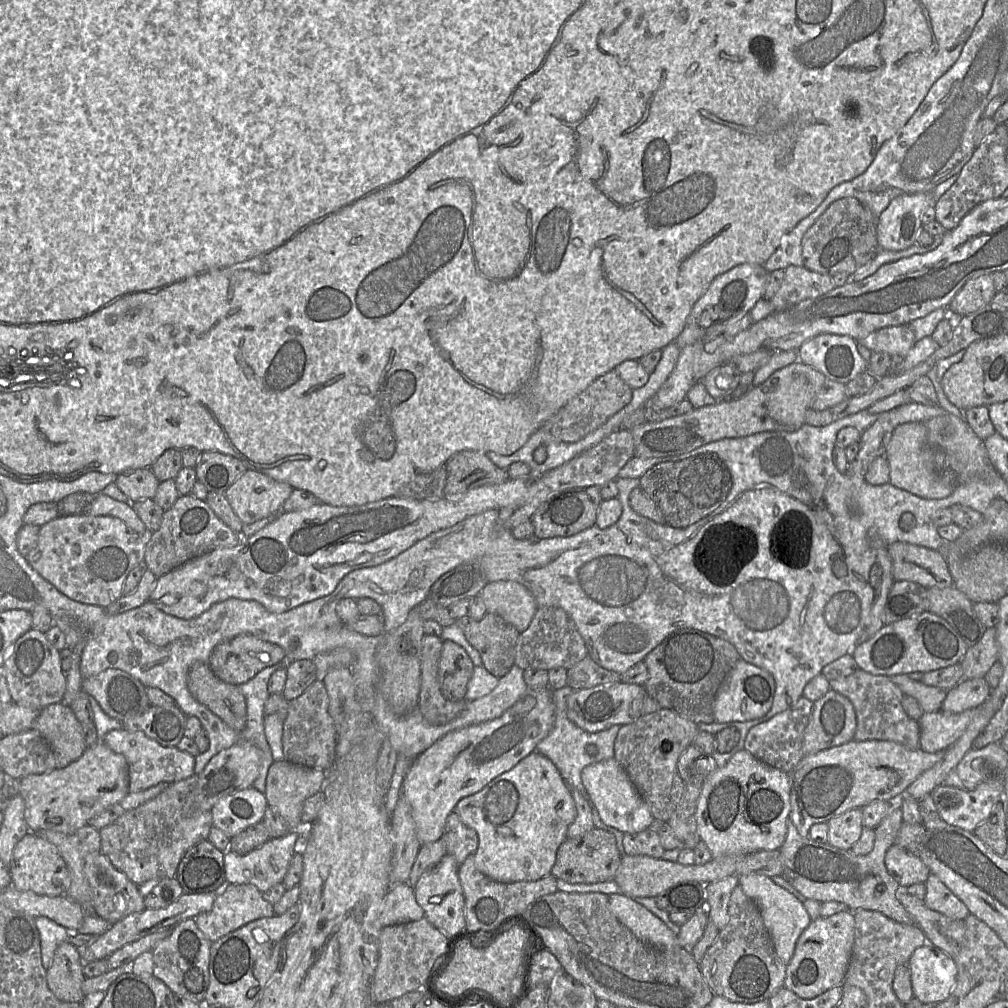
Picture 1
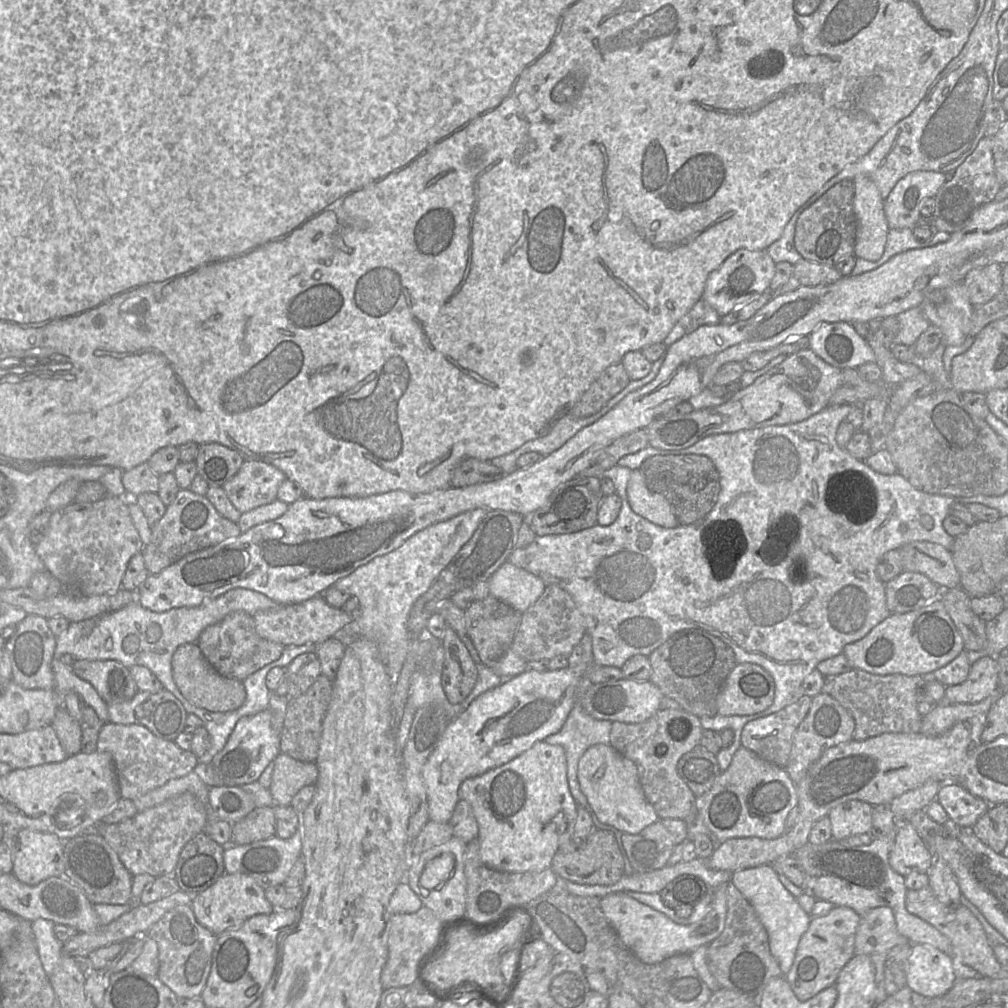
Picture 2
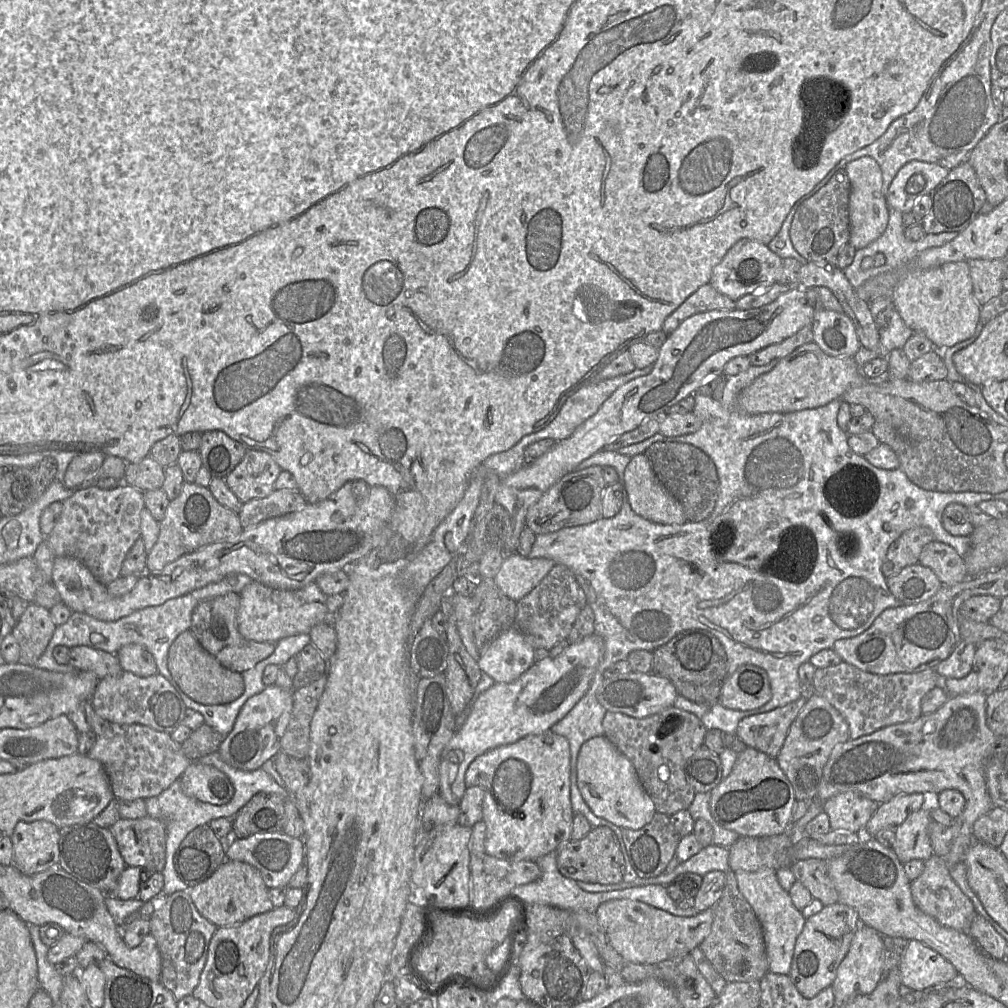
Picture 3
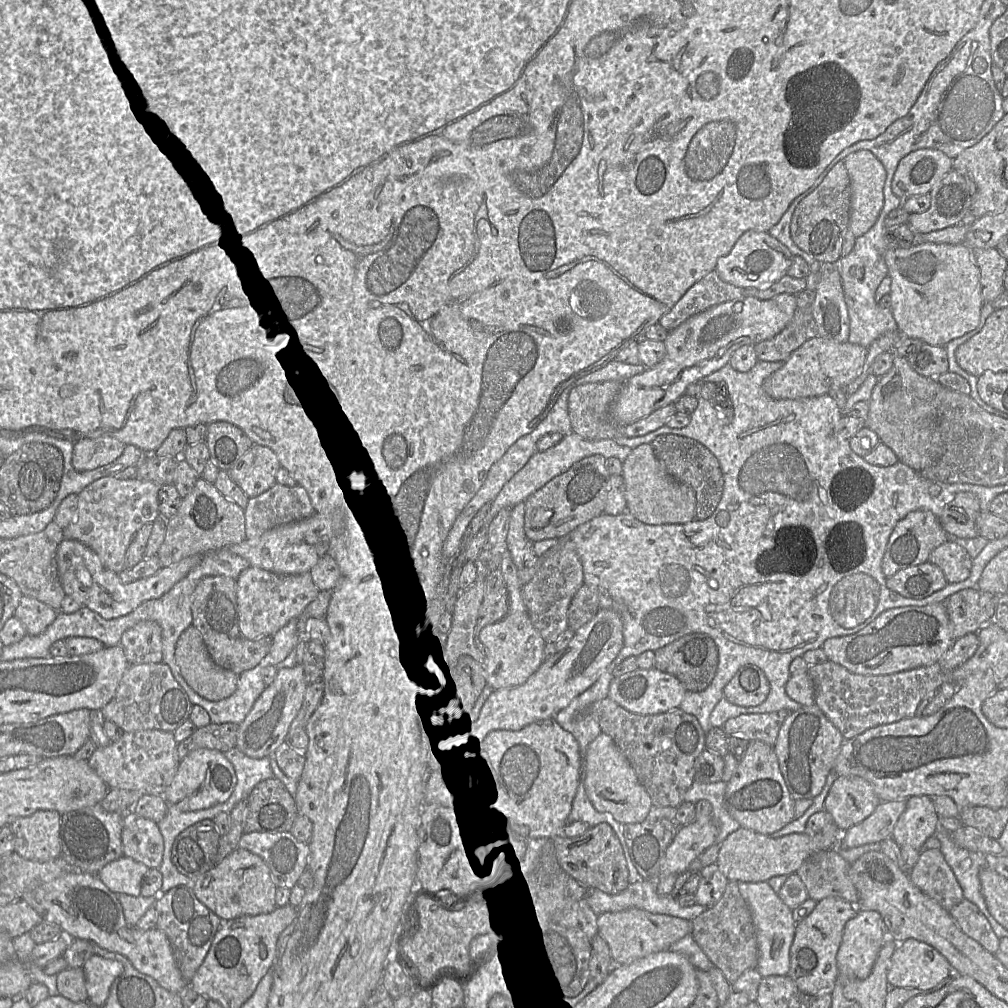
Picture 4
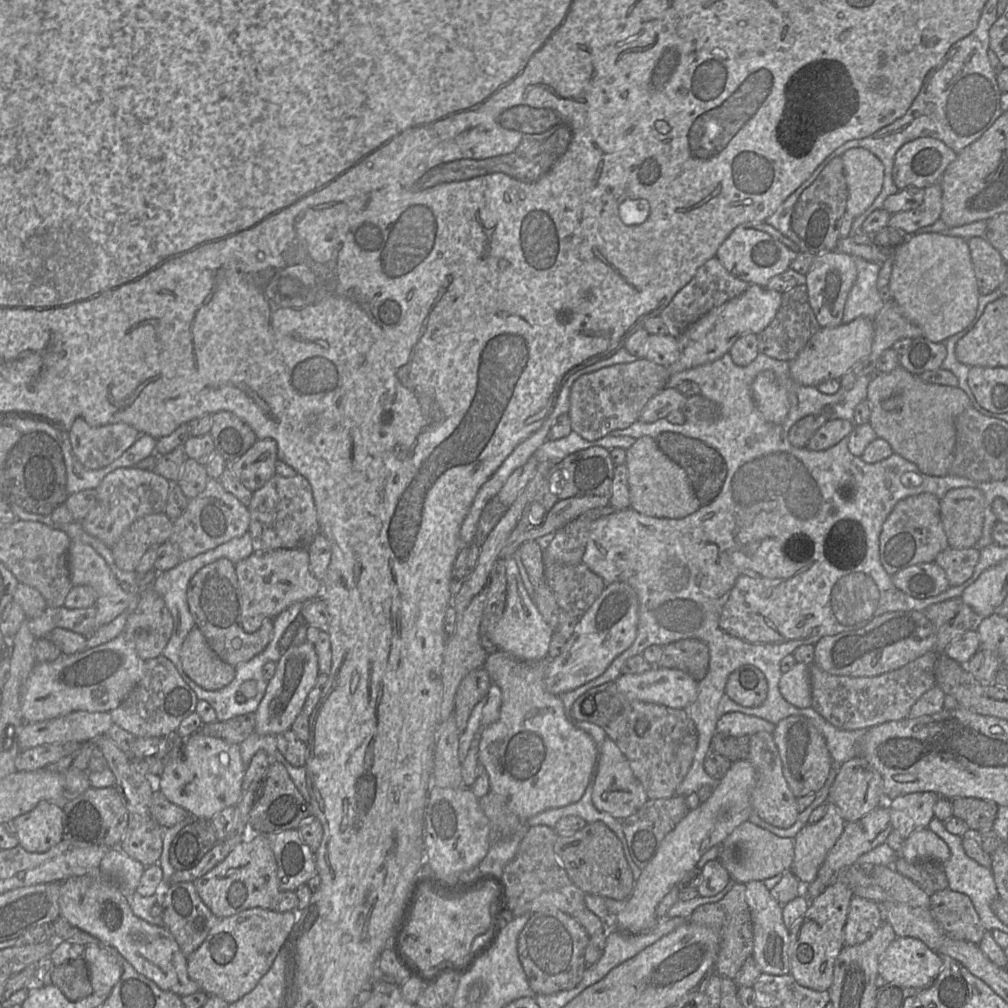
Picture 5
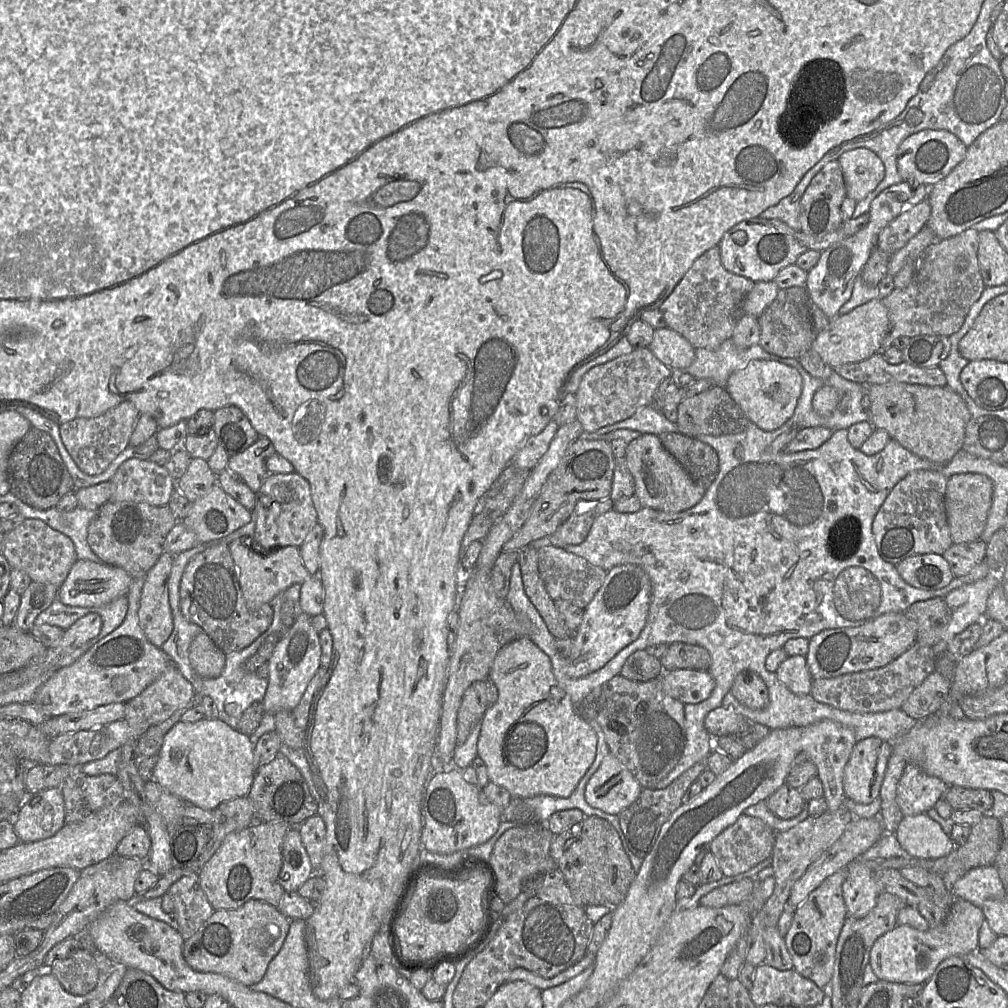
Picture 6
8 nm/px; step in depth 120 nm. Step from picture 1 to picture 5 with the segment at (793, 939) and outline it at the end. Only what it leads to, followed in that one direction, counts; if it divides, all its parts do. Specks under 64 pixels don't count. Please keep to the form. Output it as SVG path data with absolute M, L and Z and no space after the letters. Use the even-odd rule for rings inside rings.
M753 880L745 884L746 902L749 906L753 924L754 946L753 954L761 972L772 975L787 975L790 973L788 957L789 929L785 926L782 916L782 906L770 894L763 881Z

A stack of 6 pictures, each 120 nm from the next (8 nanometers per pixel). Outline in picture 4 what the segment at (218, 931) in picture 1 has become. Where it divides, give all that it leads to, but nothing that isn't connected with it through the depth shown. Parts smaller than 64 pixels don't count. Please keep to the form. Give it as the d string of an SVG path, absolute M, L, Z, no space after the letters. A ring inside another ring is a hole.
M237 847L221 862L193 881L193 891L198 900L223 921L242 916L270 913L277 907L276 886L264 860L243 848Z

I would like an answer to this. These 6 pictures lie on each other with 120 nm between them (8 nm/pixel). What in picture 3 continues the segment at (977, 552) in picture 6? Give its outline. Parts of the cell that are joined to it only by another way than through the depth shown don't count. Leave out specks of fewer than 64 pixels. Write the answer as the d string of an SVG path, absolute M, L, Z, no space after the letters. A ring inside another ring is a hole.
M932 541L925 545L918 563L932 569L943 586L952 586L968 577L964 558L943 542Z

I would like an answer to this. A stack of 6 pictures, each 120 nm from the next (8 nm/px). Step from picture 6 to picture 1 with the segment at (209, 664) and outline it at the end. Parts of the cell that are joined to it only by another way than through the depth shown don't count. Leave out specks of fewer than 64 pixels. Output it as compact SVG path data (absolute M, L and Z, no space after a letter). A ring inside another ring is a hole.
M194 662L189 668L187 686L193 697L237 732L246 725L246 700L239 685L220 680L209 663Z

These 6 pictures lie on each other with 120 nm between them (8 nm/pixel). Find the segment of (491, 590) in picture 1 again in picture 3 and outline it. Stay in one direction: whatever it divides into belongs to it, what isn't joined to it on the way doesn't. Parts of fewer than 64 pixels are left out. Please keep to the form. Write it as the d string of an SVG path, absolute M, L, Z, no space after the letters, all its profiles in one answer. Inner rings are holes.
M513 552L504 558L494 582L505 595L517 602L541 582L554 564L548 558L524 557Z

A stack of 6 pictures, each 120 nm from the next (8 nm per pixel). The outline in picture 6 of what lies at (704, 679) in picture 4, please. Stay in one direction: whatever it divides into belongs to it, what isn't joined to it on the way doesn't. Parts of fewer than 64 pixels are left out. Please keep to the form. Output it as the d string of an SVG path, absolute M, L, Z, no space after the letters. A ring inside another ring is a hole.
M673 643L660 658L663 671L691 669L704 671L711 665L710 652L700 646L688 643Z

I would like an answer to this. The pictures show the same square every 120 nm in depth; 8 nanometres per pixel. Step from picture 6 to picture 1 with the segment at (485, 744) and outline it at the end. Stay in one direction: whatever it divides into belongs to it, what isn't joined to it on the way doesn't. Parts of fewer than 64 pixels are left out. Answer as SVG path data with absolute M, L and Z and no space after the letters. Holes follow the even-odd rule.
M536 750L479 792L462 798L454 810L478 835L476 868L502 883L535 881L550 875L557 850L577 814L571 788L556 765Z

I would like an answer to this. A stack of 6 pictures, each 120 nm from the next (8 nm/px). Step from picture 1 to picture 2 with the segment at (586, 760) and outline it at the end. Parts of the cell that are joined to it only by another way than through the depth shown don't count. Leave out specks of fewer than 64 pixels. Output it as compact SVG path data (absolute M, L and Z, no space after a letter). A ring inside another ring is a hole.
M582 678L581 682L579 683L577 689L576 689L576 703L574 704L572 710L570 711L567 720L565 721L563 727L561 730L555 734L552 734L548 736L545 741L548 744L552 745L560 745L564 748L566 753L566 759L567 759L567 779L568 779L568 785L570 788L570 792L577 802L578 806L584 807L591 815L594 826L598 829L604 829L609 830L613 832L615 835L616 841L618 843L618 848L620 850L620 853L623 857L624 861L624 875L631 876L634 874L634 870L630 864L630 861L628 859L627 853L625 851L625 848L622 843L622 834L623 832L617 828L615 828L612 825L604 824L599 821L598 817L596 816L595 812L593 811L592 807L590 806L585 794L582 792L580 788L580 784L578 781L578 764L585 753L585 751L590 748L593 745L596 744L610 744L610 732L612 723L610 720L600 720L592 717L589 715L582 707L580 702L577 702L578 699L581 699L582 696L587 692L587 690L593 685L588 679Z

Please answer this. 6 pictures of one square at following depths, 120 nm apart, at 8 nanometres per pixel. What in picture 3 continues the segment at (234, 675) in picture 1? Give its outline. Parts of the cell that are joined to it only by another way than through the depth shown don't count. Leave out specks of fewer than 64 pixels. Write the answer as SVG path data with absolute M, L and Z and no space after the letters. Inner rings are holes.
M235 592L202 601L193 611L190 630L201 646L222 666L242 674L268 658L274 652L276 643L244 638L238 629L239 608L240 595Z

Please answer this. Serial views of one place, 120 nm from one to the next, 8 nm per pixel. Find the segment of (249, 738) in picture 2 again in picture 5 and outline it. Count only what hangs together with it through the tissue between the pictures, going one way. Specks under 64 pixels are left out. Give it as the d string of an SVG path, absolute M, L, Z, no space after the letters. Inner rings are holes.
M307 641L298 646L291 645L282 653L281 658L276 663L276 670L272 679L268 682L265 694L255 711L254 732L259 735L277 735L291 728L294 720L301 711L307 696L314 687L319 676L318 658L314 644Z

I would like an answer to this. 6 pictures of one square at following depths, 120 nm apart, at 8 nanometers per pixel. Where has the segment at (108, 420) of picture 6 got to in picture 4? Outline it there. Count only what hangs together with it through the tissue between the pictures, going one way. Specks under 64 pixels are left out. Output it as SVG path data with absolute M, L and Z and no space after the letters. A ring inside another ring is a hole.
M101 436L74 442L72 465L77 471L93 470L117 459L126 445L116 438Z

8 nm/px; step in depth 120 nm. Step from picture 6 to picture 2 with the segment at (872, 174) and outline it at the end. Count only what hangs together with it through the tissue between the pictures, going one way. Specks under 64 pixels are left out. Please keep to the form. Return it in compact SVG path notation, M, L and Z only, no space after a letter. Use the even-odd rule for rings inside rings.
M857 175L853 183L853 207L857 219L854 254L856 258L877 261L883 255L890 229L884 212L884 200L869 177Z

